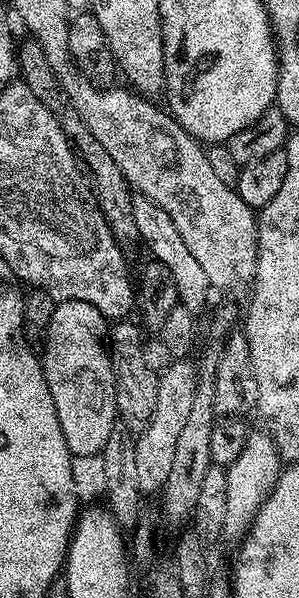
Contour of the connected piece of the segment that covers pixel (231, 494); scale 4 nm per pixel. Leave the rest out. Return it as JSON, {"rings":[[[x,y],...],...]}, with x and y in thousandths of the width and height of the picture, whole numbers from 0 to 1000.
{"rings":[[[833,717],[823,742],[796,761],[796,769],[756,783],[756,870],[749,871],[746,898],[813,901],[856,868],[856,858],[903,829],[923,813],[943,784],[943,768],[910,727],[893,717]]]}

